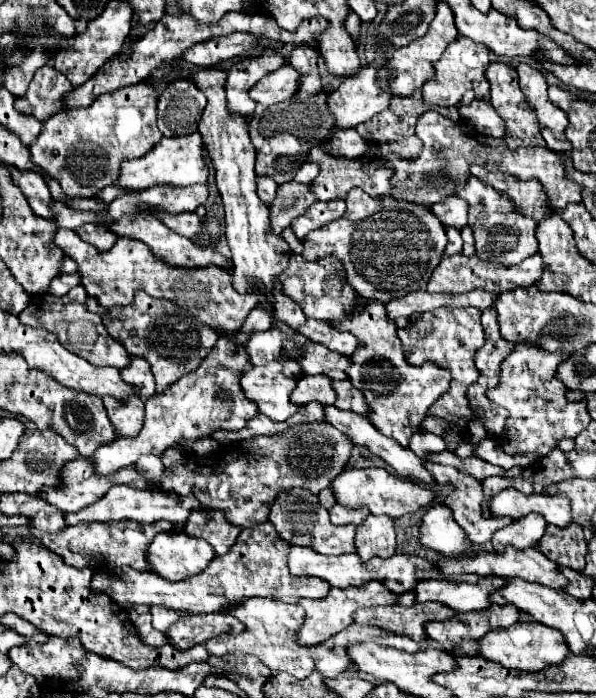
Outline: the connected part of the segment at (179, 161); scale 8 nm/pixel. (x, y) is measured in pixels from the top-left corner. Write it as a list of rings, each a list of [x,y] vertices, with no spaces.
[[[198,131],[184,137],[162,137],[160,143],[150,153],[146,153],[146,157],[134,161],[122,161],[116,185],[132,191],[142,191],[154,185],[176,185],[176,187],[188,187],[196,183],[204,185],[208,183],[208,167],[204,163],[202,149],[204,145]]]

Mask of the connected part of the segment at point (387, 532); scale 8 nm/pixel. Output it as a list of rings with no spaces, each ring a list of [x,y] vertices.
[[[368,515],[356,527],[356,549],[366,561],[374,555],[390,557],[396,551],[396,531],[394,521],[386,515]]]

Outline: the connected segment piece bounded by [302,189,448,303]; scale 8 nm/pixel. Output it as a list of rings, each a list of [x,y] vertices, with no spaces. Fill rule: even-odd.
[[[352,189],[346,197],[346,205],[348,209],[338,221],[332,221],[330,225],[324,225],[306,235],[302,243],[302,257],[306,261],[316,261],[326,255],[338,257],[346,265],[350,285],[354,285],[356,293],[366,299],[388,303],[394,297],[402,297],[402,293],[426,289],[426,281],[440,263],[444,247],[448,243],[446,229],[438,221],[438,217],[434,217],[430,209],[416,203],[396,201],[392,197],[372,199],[362,189]],[[370,219],[382,221],[380,227],[386,229],[388,235],[382,237],[384,241],[380,241],[376,233],[370,235],[372,231],[376,231],[374,225],[368,223]]]

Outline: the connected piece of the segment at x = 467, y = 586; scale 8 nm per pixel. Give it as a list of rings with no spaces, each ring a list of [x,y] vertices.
[[[500,577],[494,579],[480,579],[478,583],[464,583],[464,581],[438,581],[438,579],[424,579],[414,587],[416,601],[438,601],[454,611],[472,611],[472,609],[486,609],[490,605],[488,595],[498,591],[504,585]]]

